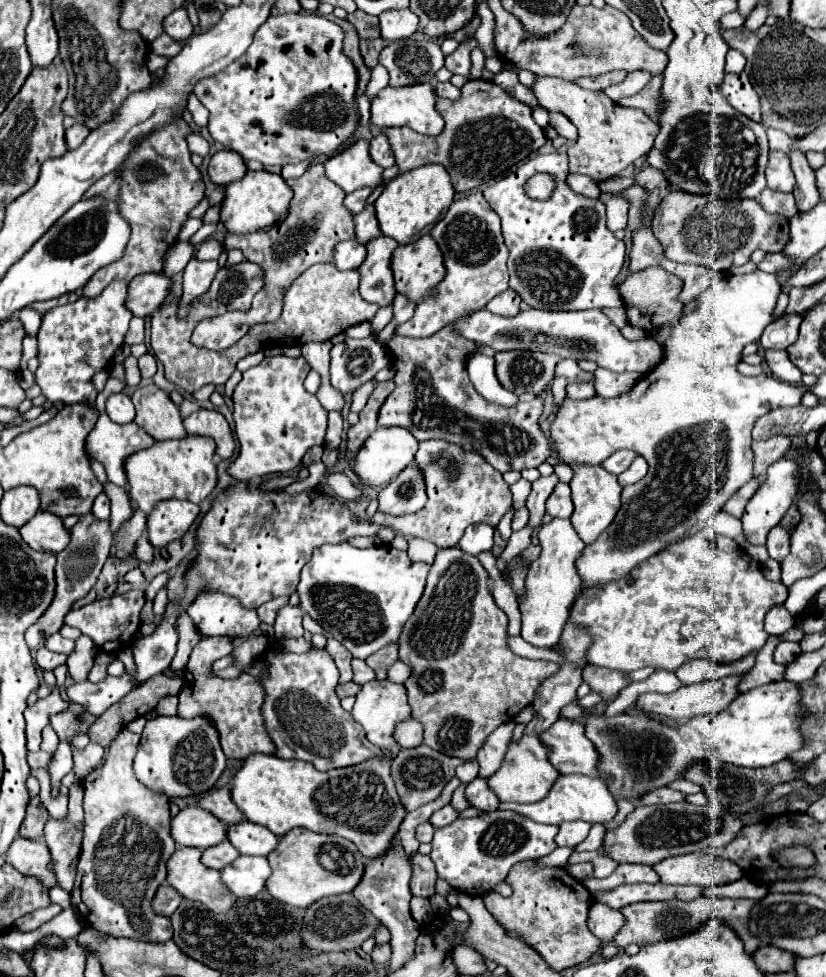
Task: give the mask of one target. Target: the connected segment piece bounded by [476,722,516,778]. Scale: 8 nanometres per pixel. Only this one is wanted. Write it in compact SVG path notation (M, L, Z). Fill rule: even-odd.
M508 722L504 726L500 726L500 730L494 730L484 746L478 750L478 756L476 756L476 762L480 764L480 776L482 778L488 778L492 776L500 766L502 766L502 760L504 760L504 754L512 742L512 730L514 730L514 722Z

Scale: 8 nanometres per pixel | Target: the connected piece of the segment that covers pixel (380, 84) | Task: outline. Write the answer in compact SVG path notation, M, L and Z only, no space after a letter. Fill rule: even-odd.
M378 64L378 66L372 70L372 78L370 78L364 94L372 100L372 98L374 98L382 88L386 88L386 86L388 86L388 72Z

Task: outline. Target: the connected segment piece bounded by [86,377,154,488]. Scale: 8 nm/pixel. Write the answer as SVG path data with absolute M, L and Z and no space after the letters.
M109 377L107 379L105 388L98 394L96 398L96 407L100 412L98 422L94 426L94 430L88 434L86 438L86 450L92 450L92 454L96 454L96 458L100 458L100 462L104 464L106 468L106 474L108 474L108 480L118 484L118 486L126 486L128 480L126 480L126 472L124 472L124 462L128 456L132 456L134 452L140 452L144 448L150 448L154 444L154 438L148 436L138 424L130 422L130 424L114 424L105 412L105 401L113 393L119 393L124 389L123 382L116 378Z

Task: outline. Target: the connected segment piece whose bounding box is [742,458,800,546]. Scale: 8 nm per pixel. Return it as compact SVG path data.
M780 458L778 462L774 462L768 472L766 472L766 480L760 484L760 488L756 490L756 494L752 496L752 500L746 506L746 512L742 516L742 528L744 528L744 538L748 544L760 546L766 542L768 532L782 520L782 516L786 514L786 510L792 506L796 494L798 494L798 478L800 472L800 464L794 458Z

